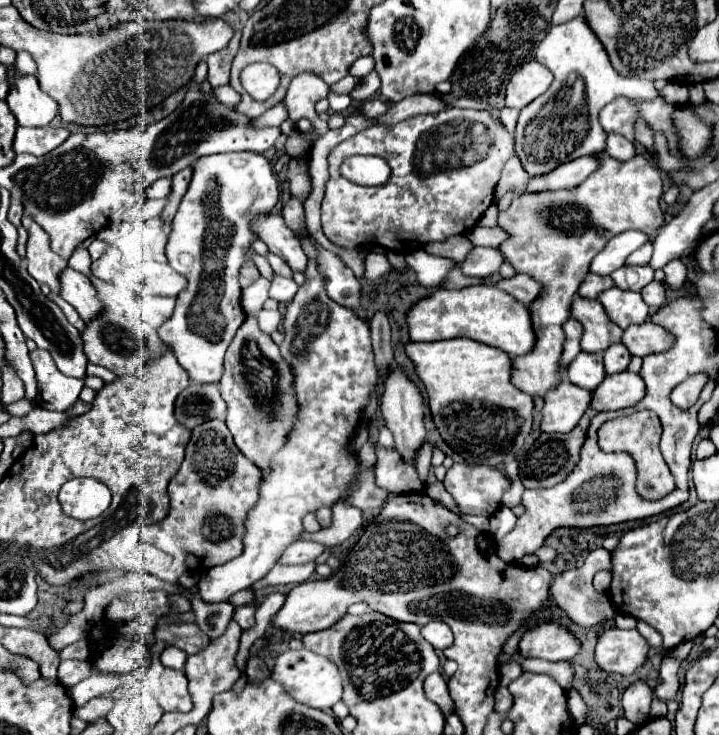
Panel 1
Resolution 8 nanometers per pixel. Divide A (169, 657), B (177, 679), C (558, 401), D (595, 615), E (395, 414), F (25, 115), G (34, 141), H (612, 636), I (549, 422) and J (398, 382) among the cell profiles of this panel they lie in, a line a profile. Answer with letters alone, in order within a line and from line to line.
A
B
C I
D
E J
F
G
H

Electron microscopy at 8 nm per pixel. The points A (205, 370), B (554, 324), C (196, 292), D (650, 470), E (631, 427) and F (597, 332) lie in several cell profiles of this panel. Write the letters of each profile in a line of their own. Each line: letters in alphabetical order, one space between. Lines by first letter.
A C
B
D E
F

